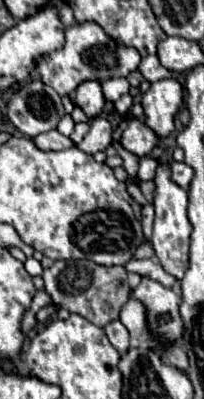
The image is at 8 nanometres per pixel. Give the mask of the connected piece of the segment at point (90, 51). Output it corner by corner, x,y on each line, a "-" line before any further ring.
94,21
74,23
66,27
66,43
62,49
48,53
38,63
38,77
56,89
60,95
70,95
76,91
76,87
84,81
108,81
114,77
128,77
132,71
138,69
140,53
136,49
130,49
126,45
118,45
110,35
104,33
100,25
94,25

